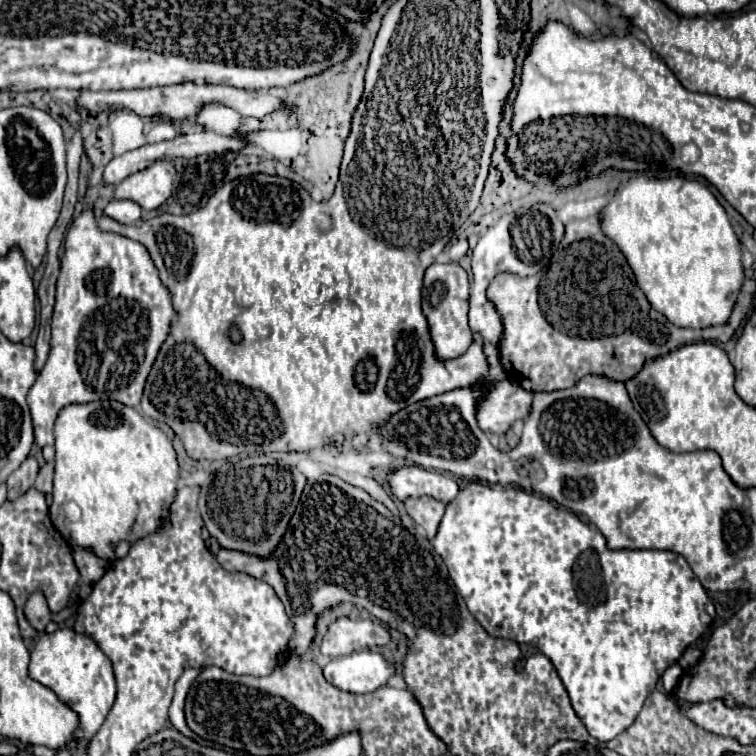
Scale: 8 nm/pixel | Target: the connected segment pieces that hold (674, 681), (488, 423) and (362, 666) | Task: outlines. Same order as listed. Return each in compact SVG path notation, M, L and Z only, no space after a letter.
M675 663L667 668L661 677L663 687L667 693L673 693L675 691L682 675L683 670L678 663Z
M509 380L489 386L487 396L477 408L477 422L489 434L503 436L517 420L527 420L531 414L533 394Z
M369 650L333 658L323 668L327 682L353 694L367 694L385 686L391 672L391 664L381 654Z

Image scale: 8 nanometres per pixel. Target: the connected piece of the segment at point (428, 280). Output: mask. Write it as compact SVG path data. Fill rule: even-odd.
M431 264L425 270L423 282L423 314L429 322L429 332L437 350L437 356L443 360L461 356L473 342L473 334L467 322L467 300L469 300L469 278L459 264Z

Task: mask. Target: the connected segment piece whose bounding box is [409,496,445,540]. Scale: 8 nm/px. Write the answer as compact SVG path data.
M429 496L427 498L419 498L419 504L417 504L419 508L415 508L415 504L417 502L409 502L409 512L415 518L415 522L425 528L427 538L433 540L433 536L437 532L437 526L439 526L439 522L443 518L443 512L445 512L445 504L441 500L429 498Z

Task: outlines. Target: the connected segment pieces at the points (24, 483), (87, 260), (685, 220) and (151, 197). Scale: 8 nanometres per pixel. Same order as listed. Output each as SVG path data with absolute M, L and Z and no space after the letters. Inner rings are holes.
M29 456L29 458L27 458L15 472L11 472L11 476L7 478L7 482L9 482L9 496L7 496L7 498L9 498L9 500L15 500L17 496L25 494L25 492L33 486L37 472L39 472L37 458Z
M85 208L69 226L65 236L65 252L61 258L61 274L57 280L57 302L51 322L51 352L39 372L33 388L27 394L27 404L33 416L35 442L39 446L53 444L53 428L59 412L69 404L87 404L95 400L117 400L125 406L139 406L145 378L155 362L155 356L169 334L169 324L175 312L171 294L159 280L149 252L129 238L103 232L97 226L91 208Z
M633 178L615 192L601 218L603 232L625 254L631 270L635 272L639 288L645 292L651 306L667 316L671 324L681 328L709 328L715 324L727 324L735 308L735 296L739 296L739 288L745 280L741 242L729 222L725 208L705 184L687 178Z
M155 162L153 166L127 176L117 188L117 200L133 200L143 210L157 210L173 192L177 170L173 162Z

